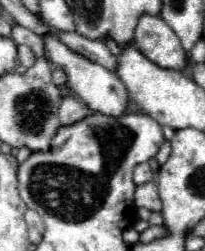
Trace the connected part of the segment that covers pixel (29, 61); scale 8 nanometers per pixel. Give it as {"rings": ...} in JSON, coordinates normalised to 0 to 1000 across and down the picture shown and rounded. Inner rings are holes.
{"rings":[[[88,179],[88,243],[98,243],[117,267],[156,267],[156,259],[166,259],[176,227],[166,227],[166,211],[146,203],[137,179]]]}

